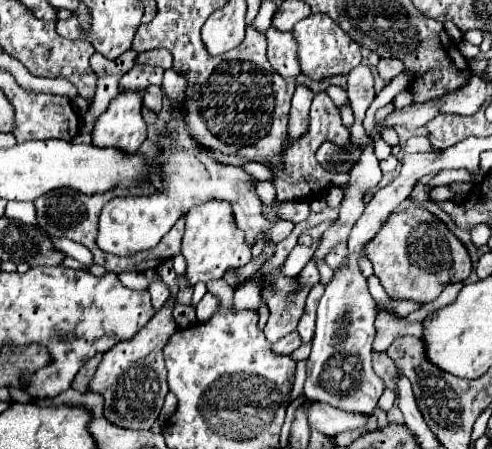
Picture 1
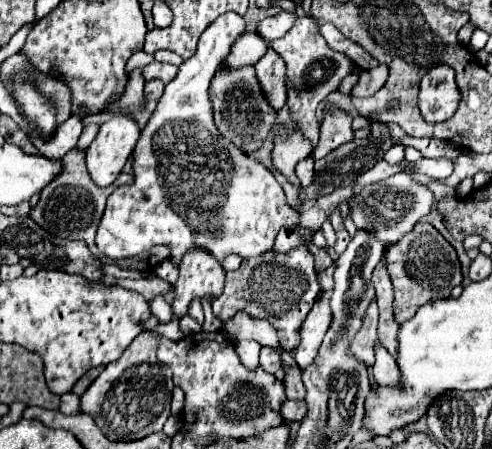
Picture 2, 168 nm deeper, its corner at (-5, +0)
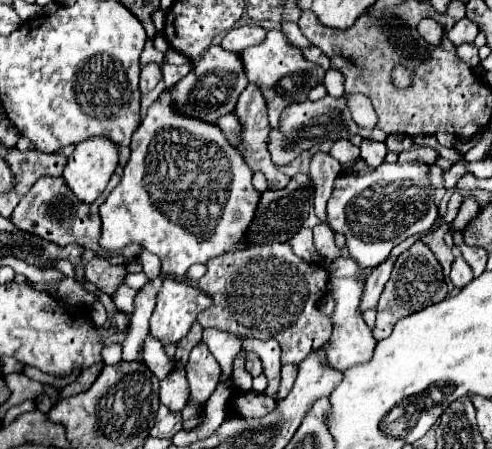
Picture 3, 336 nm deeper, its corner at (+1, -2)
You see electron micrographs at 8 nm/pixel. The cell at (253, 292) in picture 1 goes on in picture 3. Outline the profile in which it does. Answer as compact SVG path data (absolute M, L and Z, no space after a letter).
M234 335L236 339L240 339L242 349L256 353L262 359L264 365L264 375L268 377L268 387L266 387L266 395L276 399L276 394L280 387L280 345L276 339L254 339L254 337L244 337L244 335Z

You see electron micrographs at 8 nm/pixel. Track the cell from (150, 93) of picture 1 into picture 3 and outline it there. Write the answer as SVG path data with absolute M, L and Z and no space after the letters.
M154 63L146 65L146 67L142 69L142 73L140 73L140 93L144 95L144 93L152 91L152 89L158 85L160 79L162 79L160 65L154 65Z

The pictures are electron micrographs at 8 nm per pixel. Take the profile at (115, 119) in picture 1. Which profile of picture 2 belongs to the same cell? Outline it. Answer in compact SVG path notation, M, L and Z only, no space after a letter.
M114 115L100 125L92 145L86 149L86 169L98 187L108 187L120 175L132 155L140 129L126 115Z

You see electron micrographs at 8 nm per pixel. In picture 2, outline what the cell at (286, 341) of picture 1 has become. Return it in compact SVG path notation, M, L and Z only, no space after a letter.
M262 347L262 353L260 353L260 367L266 371L266 373L276 373L282 365L280 365L280 355L276 349L270 349L270 347Z

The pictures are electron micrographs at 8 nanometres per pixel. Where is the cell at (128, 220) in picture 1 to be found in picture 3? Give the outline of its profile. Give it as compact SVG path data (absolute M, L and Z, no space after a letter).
M164 89L160 97L148 107L146 117L132 135L130 159L124 165L124 175L120 183L100 205L102 217L100 247L104 251L116 253L122 251L128 243L140 243L144 249L158 255L162 263L162 275L158 279L152 279L135 298L130 335L122 343L122 361L140 359L138 351L144 345L150 317L156 307L156 295L164 283L164 275L168 273L184 275L194 263L208 263L210 259L220 257L228 251L246 249L246 235L254 221L260 195L262 193L256 191L252 185L252 169L244 161L242 153L232 143L228 143L228 139L214 123L182 115L174 105L174 101L170 99L170 89Z

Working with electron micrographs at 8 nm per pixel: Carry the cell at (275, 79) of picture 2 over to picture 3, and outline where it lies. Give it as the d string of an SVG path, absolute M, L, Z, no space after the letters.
M248 83L248 87L240 93L240 99L238 99L236 107L238 107L238 119L242 119L242 127L244 127L238 149L246 157L246 163L250 163L252 171L262 171L266 175L266 179L270 183L270 189L286 187L290 183L290 178L280 169L276 169L276 165L272 163L270 153L268 153L268 135L270 135L272 129L270 129L270 123L268 123L268 105L266 105L262 89L256 83Z

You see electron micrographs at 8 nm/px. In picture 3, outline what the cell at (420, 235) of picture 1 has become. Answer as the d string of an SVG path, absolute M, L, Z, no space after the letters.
M416 241L408 251L404 251L396 263L394 263L394 271L392 271L392 277L388 279L386 287L384 287L384 293L380 295L380 301L378 301L378 317L376 317L376 327L372 329L374 331L374 337L380 341L384 337L388 337L396 325L396 321L400 321L402 317L414 313L414 311L420 311L428 305L436 305L440 303L448 293L448 287L446 287L446 281L444 281L444 273L442 273L442 265L438 263L436 255L432 253L432 249L422 243L422 241Z

